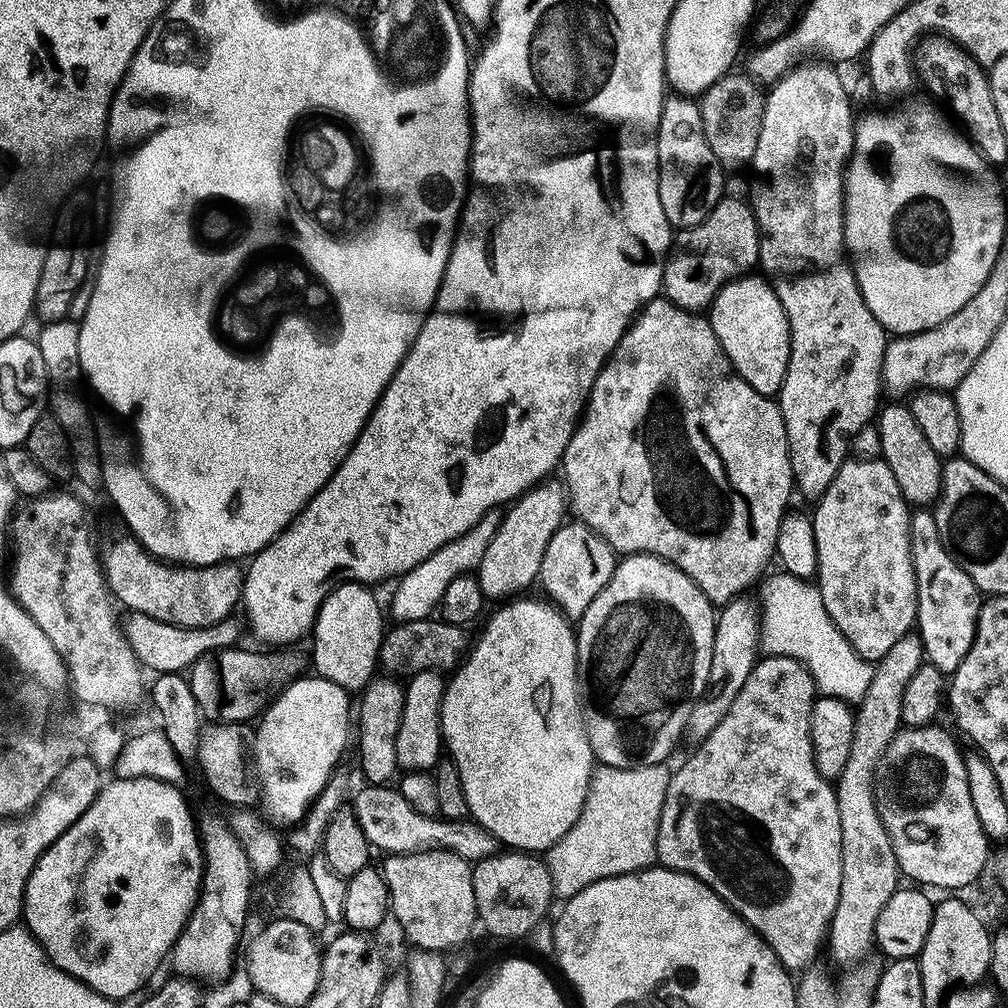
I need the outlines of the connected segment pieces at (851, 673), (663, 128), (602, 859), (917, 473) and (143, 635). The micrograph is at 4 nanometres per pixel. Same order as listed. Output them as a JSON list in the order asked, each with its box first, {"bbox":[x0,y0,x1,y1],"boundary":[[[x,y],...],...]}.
[{"bbox":[760,570,872,706],"boundary":[[[780,570],[763,581],[760,603],[760,642],[765,655],[792,657],[811,674],[817,691],[838,697],[856,706],[865,697],[872,681],[871,665],[861,659],[826,614],[819,587]]]},{"bbox":[656,95,726,230],"boundary":[[[665,95],[662,118],[656,131],[656,149],[660,167],[658,198],[661,198],[662,210],[667,221],[680,230],[700,225],[714,206],[725,199],[726,172],[721,168],[714,150],[710,150],[710,142],[706,142],[700,105],[693,97]]]},{"bbox":[546,763,673,897],"boundary":[[[667,763],[643,764],[637,768],[600,766],[593,771],[578,822],[546,853],[557,897],[573,896],[602,878],[640,872],[657,863],[658,826],[673,773],[668,767]]]},{"bbox":[879,407,944,506],"boundary":[[[907,407],[888,408],[879,413],[880,432],[884,435],[883,459],[888,461],[890,470],[894,470],[894,479],[902,490],[904,499],[912,506],[932,506],[940,496],[940,483],[944,480],[944,472],[940,469],[942,458],[926,440],[922,429],[918,426]]]},{"bbox":[122,612,243,673],"boundary":[[[131,612],[122,624],[123,634],[127,637],[140,665],[153,673],[179,673],[185,671],[198,657],[220,648],[235,647],[241,640],[243,625],[231,616],[220,623],[204,628],[176,627],[173,624],[160,622],[156,618],[141,612]]]}]

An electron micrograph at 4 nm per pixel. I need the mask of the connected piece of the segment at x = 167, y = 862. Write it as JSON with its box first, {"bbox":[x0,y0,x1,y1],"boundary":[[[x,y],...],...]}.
{"bbox":[23,777,204,1002],"boundary":[[[132,777],[126,779],[112,778],[103,785],[92,805],[72,823],[62,835],[45,852],[40,855],[40,861],[34,866],[34,870],[28,879],[28,885],[24,891],[23,923],[29,932],[36,937],[44,952],[64,972],[69,972],[76,980],[83,980],[98,994],[107,997],[108,1000],[119,1002],[127,996],[132,996],[148,980],[148,960],[156,956],[156,952],[171,949],[176,937],[183,931],[189,916],[192,915],[197,900],[200,897],[201,885],[204,883],[204,849],[202,836],[198,831],[197,817],[188,809],[184,801],[181,789],[175,784],[169,784],[165,780],[155,780],[154,777]]]}

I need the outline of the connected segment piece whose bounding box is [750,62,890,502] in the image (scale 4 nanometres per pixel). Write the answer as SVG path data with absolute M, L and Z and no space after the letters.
M804 62L785 74L781 80L771 85L764 102L762 114L762 134L758 134L758 150L754 150L754 158L750 165L751 171L756 171L756 181L752 184L752 196L750 203L752 212L760 227L760 263L764 268L763 275L770 281L773 290L778 294L782 302L782 310L786 310L786 318L790 326L790 362L786 370L784 384L780 388L778 403L782 410L782 418L786 422L786 438L788 439L788 453L790 454L790 466L792 467L792 483L795 491L800 492L809 502L820 499L826 490L830 490L830 482L834 482L834 474L849 459L848 443L867 426L873 423L877 415L876 399L882 396L881 376L883 374L883 354L890 341L889 333L874 318L870 306L860 293L860 287L856 281L856 273L852 270L849 257L844 246L844 173L846 165L852 155L852 133L854 131L854 115L852 116L852 104L848 101L848 92L844 89L844 80L835 72L833 65L828 62Z

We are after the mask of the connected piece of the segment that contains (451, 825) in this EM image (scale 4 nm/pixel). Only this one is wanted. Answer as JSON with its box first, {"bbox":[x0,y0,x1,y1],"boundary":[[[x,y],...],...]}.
{"bbox":[359,785,498,862],"boundary":[[[365,785],[359,790],[363,794],[380,794],[380,818],[384,820],[384,836],[380,836],[379,851],[404,855],[407,852],[424,851],[432,848],[444,848],[454,852],[469,862],[481,860],[483,857],[495,855],[498,841],[488,829],[476,821],[465,818],[461,821],[445,820],[438,816],[428,816],[414,810],[409,800],[399,789],[389,785]]]}

